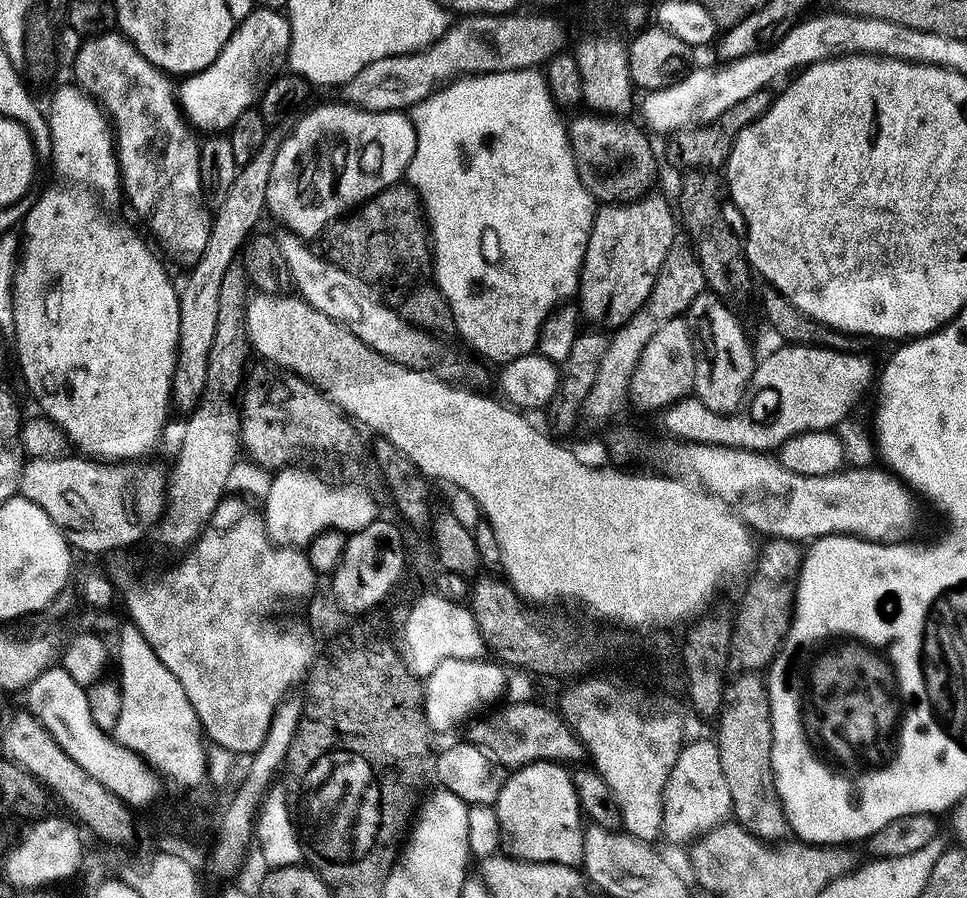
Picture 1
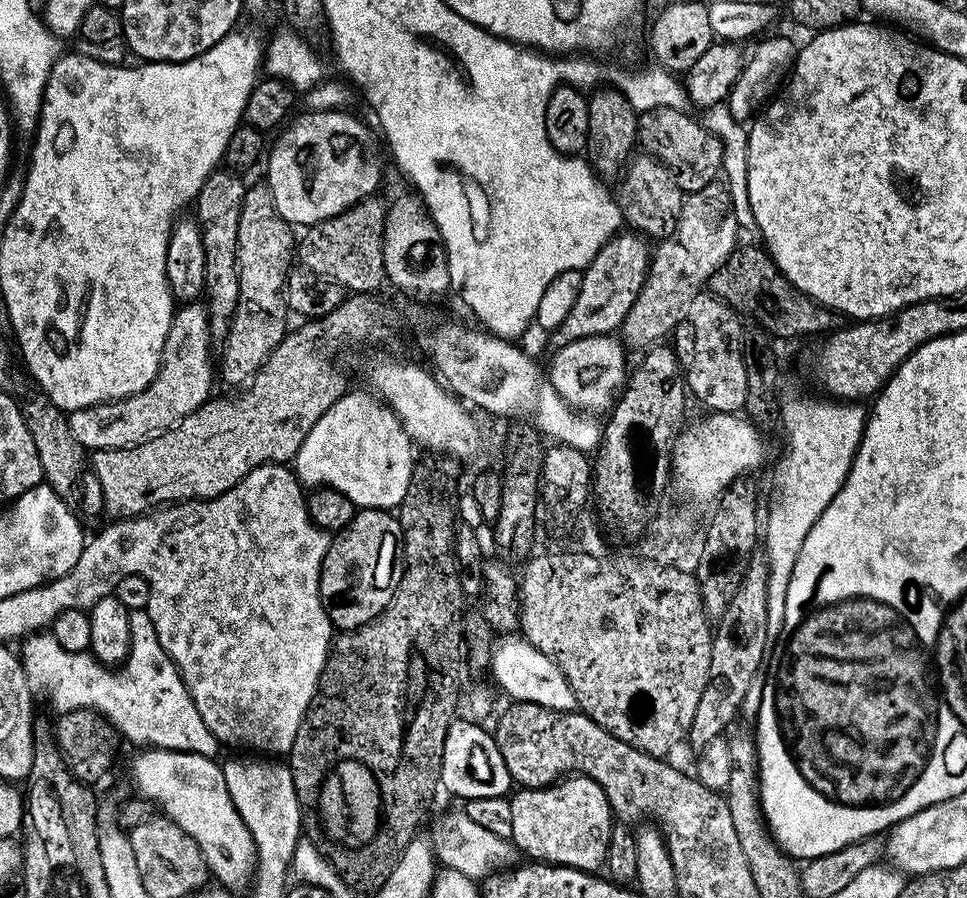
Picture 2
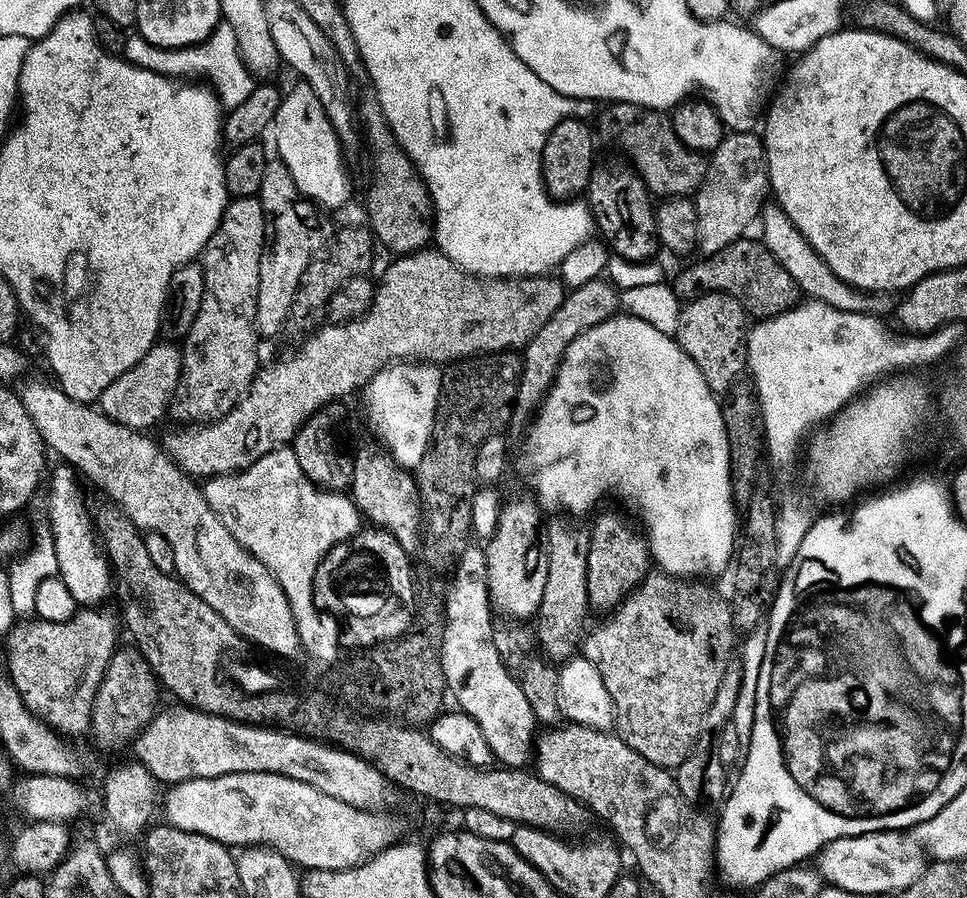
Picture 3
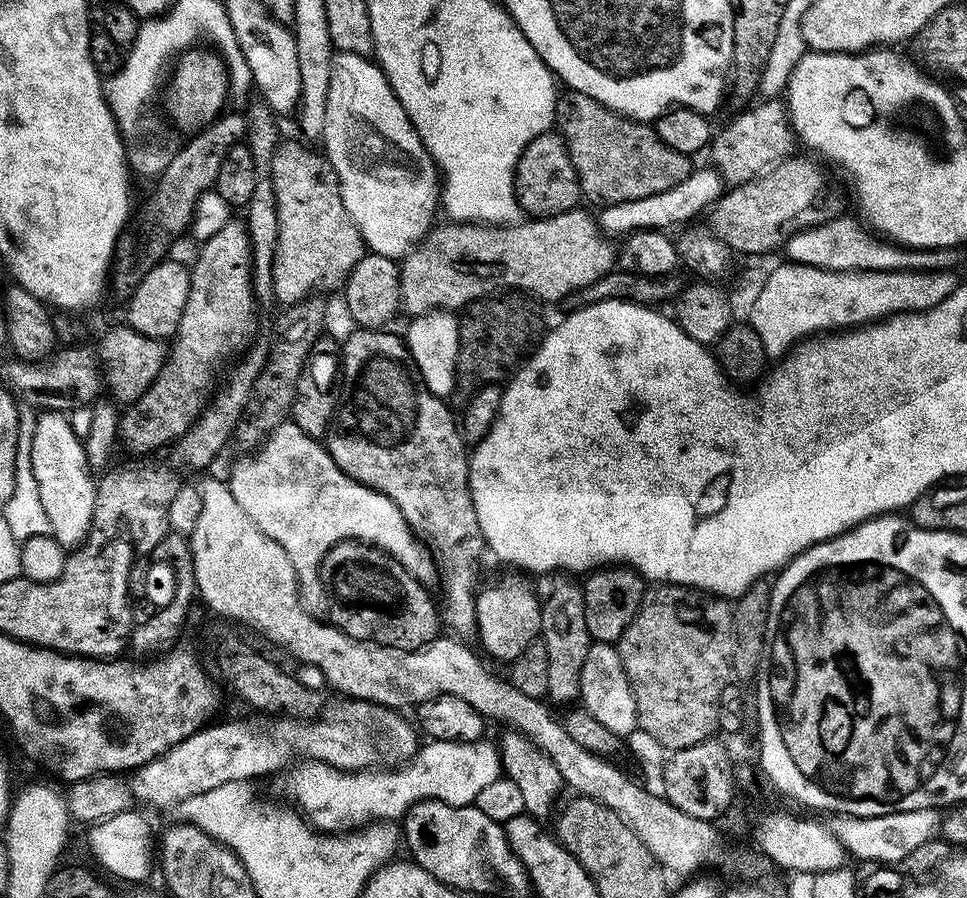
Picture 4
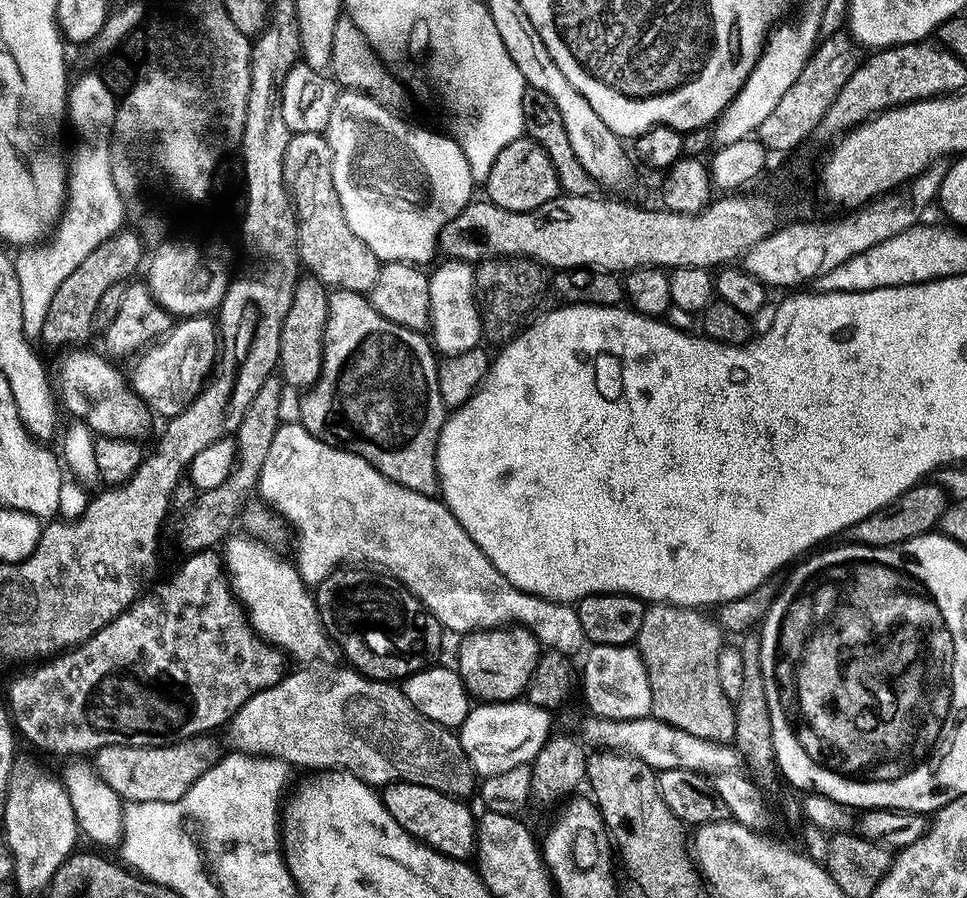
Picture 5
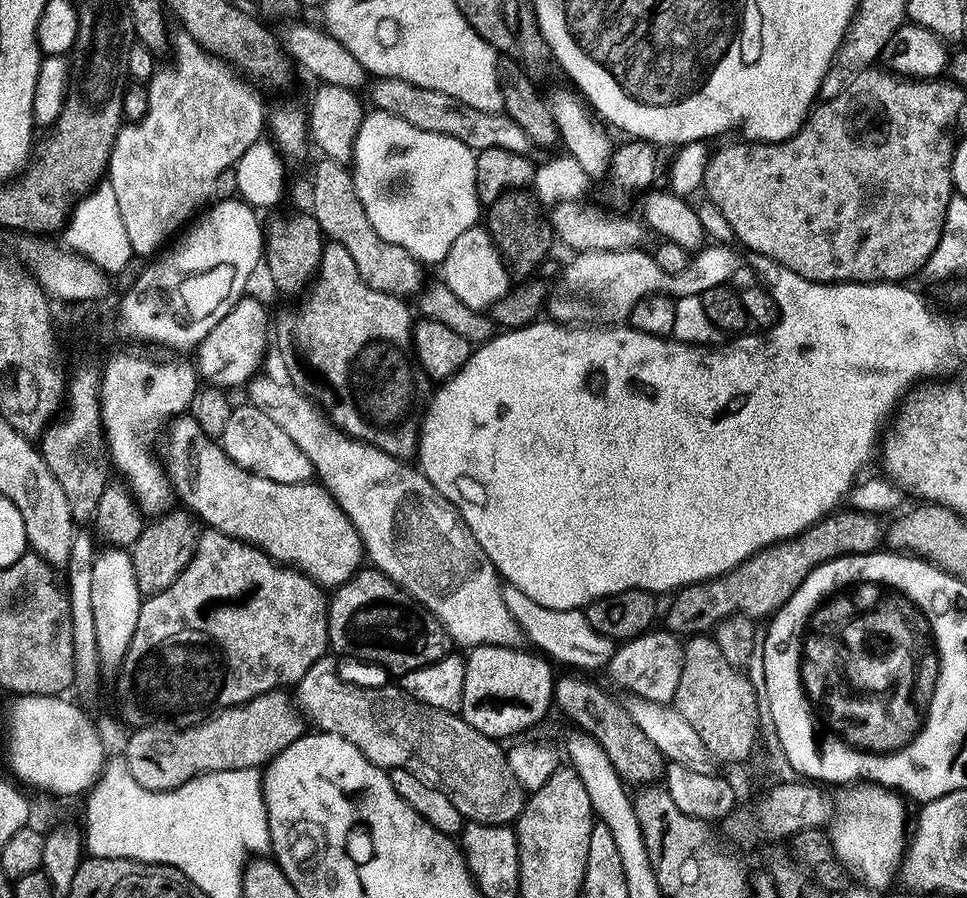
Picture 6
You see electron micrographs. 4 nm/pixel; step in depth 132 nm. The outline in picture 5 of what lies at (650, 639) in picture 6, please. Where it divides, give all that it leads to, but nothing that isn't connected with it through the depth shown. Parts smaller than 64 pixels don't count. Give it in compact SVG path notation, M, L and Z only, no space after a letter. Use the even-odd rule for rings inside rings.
M591 645L584 662L582 682L589 713L614 721L628 721L651 715L653 698L649 676L640 652L633 645L622 647Z

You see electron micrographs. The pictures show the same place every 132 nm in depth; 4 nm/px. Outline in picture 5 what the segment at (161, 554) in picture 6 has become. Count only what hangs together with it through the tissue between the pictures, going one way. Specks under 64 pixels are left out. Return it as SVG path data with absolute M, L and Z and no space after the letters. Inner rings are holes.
M271 375L266 378L266 382L262 382L258 394L254 394L254 402L250 402L250 410L246 410L246 418L242 418L234 434L238 453L235 467L220 486L201 491L198 496L200 501L180 520L180 529L177 530L176 536L180 539L181 546L185 548L185 553L215 549L233 531L232 523L235 520L237 523L241 512L257 491L260 471L266 462L266 454L270 454L270 442L274 442L274 434L282 423L280 395L283 392L286 392L285 385L275 375Z

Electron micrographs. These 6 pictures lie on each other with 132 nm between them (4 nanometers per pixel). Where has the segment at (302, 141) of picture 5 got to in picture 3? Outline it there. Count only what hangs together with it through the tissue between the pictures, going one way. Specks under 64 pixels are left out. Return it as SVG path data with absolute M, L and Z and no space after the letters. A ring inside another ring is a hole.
M279 158L266 162L262 186L258 193L260 205L270 225L270 239L258 270L258 298L256 299L256 330L261 337L276 336L285 331L288 312L298 282L313 256L324 247L330 236L330 227L324 221L325 213L310 200L305 200L294 186L294 178Z

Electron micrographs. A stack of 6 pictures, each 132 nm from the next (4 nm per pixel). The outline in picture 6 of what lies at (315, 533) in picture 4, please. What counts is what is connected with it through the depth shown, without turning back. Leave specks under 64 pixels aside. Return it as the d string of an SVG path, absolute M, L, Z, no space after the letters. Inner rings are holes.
M508 586L503 589L504 602L508 607L510 614L516 620L516 624L520 628L523 639L529 640L535 649L538 649L545 657L548 657L551 661L557 662L558 660L562 664L573 664L573 669L584 670L580 668L600 668L603 669L611 660L611 656L616 649L615 641L606 638L602 634L598 634L598 630L594 630L594 626L590 626L590 622L585 618L583 611L568 608L565 612L562 610L554 610L553 608L547 608L541 604L536 604L534 598L530 598L526 594L522 594L522 590Z

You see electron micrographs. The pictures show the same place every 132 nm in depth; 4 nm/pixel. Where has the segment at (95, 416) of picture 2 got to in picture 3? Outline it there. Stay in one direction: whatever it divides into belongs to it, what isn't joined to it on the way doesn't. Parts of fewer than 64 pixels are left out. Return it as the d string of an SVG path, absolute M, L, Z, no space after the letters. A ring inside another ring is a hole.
M157 342L142 354L137 364L130 366L110 386L102 390L98 407L105 416L127 428L151 429L151 424L159 422L170 408L172 392L180 377L180 348L177 345Z

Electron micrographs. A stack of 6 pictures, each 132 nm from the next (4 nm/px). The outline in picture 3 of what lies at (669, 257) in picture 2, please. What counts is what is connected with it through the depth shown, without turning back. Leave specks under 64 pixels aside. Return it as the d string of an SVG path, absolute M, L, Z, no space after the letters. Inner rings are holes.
M729 131L724 141L714 149L706 160L708 169L703 182L694 193L694 203L697 212L698 248L701 253L709 254L722 250L727 244L734 243L748 232L752 219L757 219L761 204L769 195L768 169L764 162L764 141L755 131Z

